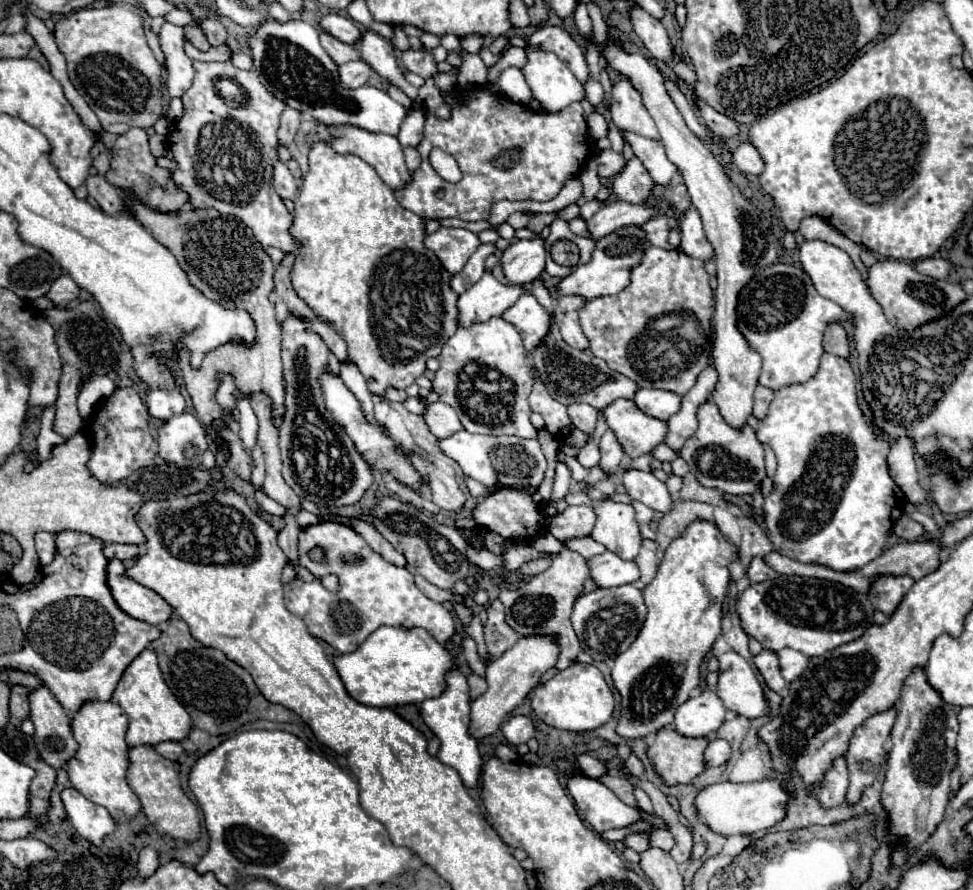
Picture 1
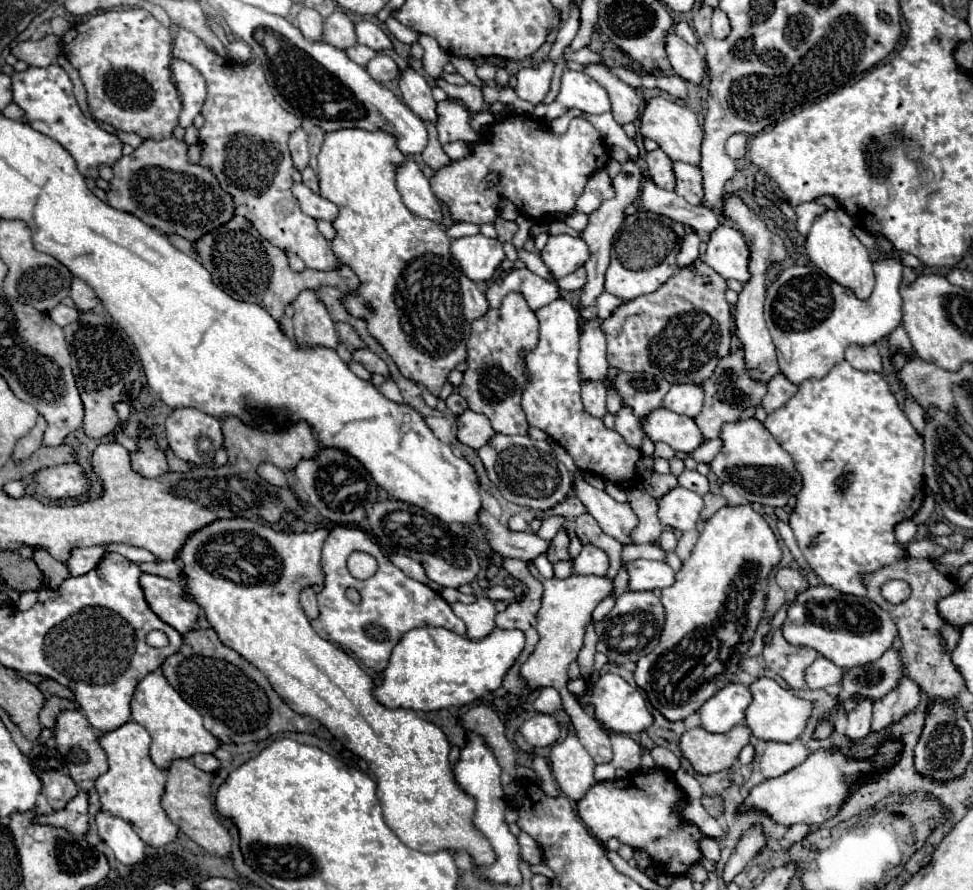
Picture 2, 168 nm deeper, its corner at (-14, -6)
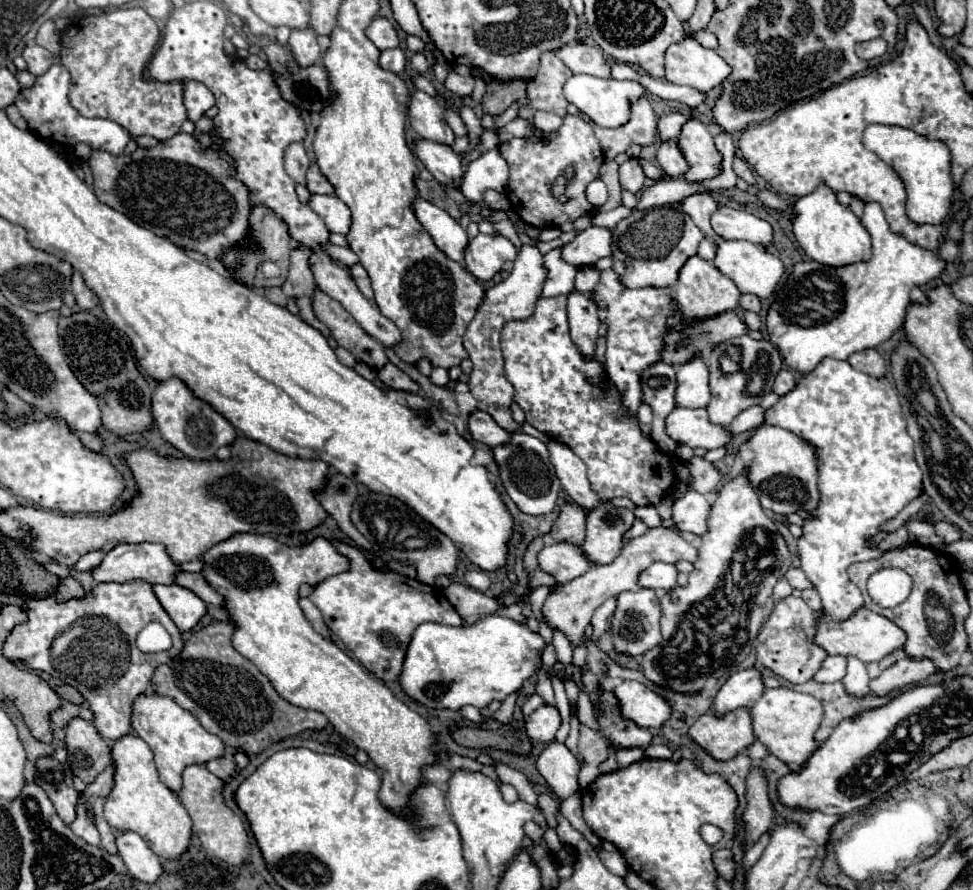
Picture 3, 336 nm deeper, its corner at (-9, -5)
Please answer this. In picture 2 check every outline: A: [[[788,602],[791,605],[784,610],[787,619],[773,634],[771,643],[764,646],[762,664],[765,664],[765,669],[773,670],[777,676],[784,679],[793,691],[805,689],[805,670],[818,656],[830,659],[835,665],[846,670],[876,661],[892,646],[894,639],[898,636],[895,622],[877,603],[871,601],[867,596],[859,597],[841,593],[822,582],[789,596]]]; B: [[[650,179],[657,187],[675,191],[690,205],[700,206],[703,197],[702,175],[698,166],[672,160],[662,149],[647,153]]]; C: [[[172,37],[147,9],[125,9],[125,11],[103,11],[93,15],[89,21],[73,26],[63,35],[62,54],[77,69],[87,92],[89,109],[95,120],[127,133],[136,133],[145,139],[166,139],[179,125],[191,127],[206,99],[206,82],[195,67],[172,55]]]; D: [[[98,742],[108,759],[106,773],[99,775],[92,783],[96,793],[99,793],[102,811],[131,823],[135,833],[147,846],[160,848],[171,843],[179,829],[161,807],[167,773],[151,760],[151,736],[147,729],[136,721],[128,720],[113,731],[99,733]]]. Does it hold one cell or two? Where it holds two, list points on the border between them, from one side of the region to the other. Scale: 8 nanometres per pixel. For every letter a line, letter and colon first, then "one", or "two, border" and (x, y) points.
A: two, border (780, 629), (782, 636), (788, 642), (795, 646), (810, 647), (818, 655)
B: two, border (672, 160), (671, 167), (675, 179), (674, 190)
C: two, border (174, 58), (171, 61), (170, 70), (181, 104), (177, 118), (178, 124)
D: one

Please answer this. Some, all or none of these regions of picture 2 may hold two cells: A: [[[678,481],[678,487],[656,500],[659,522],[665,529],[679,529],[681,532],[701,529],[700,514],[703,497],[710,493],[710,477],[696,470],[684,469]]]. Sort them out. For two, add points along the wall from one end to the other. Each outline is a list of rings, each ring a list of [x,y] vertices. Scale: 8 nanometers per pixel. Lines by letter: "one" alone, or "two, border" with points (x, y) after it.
A: two, border (679, 486), (693, 490), (702, 498)

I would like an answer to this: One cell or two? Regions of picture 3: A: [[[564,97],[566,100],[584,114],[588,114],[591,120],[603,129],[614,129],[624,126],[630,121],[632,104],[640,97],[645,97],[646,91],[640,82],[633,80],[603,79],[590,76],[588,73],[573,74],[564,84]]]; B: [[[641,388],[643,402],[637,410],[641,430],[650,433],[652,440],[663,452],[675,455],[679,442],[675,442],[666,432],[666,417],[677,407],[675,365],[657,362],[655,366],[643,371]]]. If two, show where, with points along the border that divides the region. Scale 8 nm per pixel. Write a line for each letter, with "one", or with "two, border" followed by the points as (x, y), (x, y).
A: one
B: two, border (643, 402), (645, 401), (652, 411), (650, 432)

